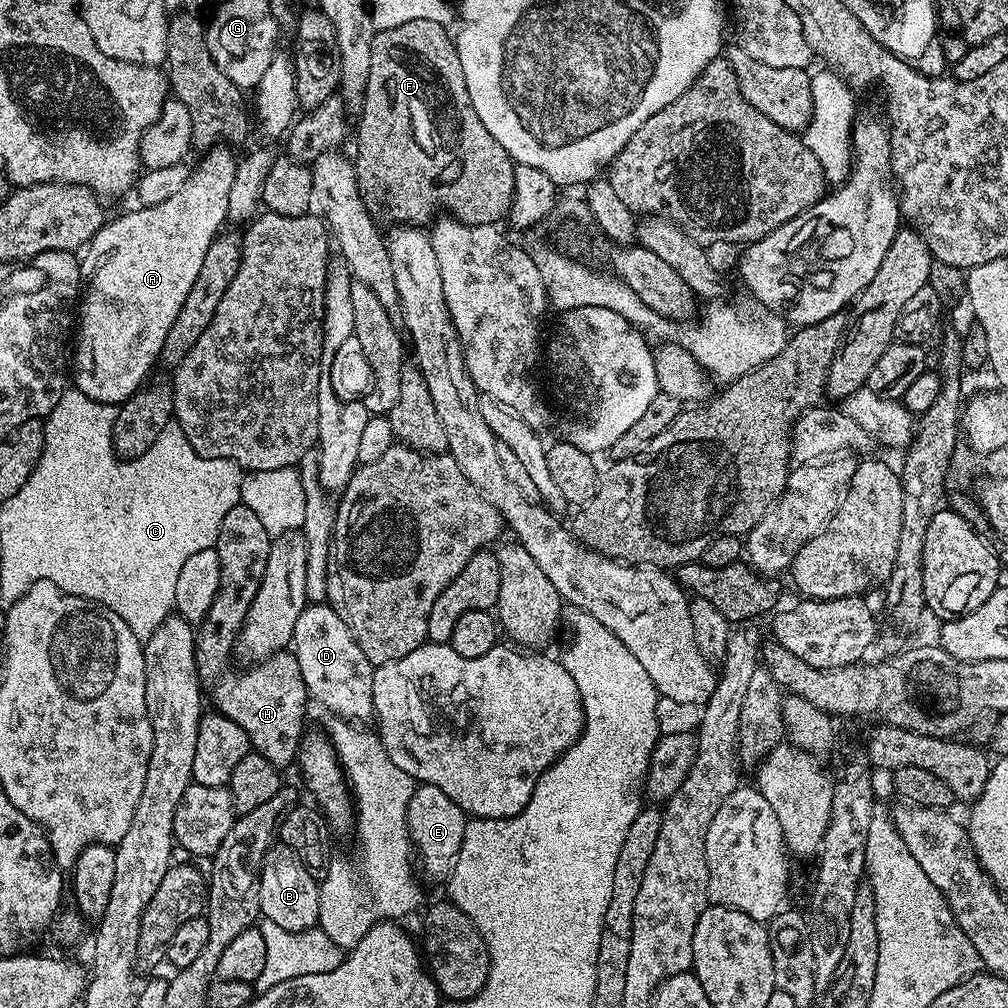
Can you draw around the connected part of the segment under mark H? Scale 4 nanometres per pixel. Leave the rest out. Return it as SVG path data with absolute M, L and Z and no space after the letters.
M238 503L226 518L222 518L220 533L216 539L215 550L220 559L220 585L218 594L206 614L206 618L199 625L196 632L196 675L205 689L212 691L215 711L221 716L230 718L246 730L249 745L262 758L266 758L274 767L287 770L297 763L300 755L300 744L306 735L304 715L308 712L310 697L306 690L306 682L302 682L302 671L291 651L274 652L266 659L253 663L249 672L235 672L232 669L232 648L237 647L240 629L244 627L244 619L254 602L254 594L258 594L258 586L262 582L262 574L266 574L266 558L272 549L273 537L268 535L266 526L258 519L258 514L250 510L245 504Z

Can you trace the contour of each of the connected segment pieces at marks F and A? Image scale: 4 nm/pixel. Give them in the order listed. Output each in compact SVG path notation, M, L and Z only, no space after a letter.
M402 22L402 26L379 29L372 37L370 46L370 78L366 82L364 90L364 125L356 132L356 156L354 167L356 170L355 191L359 192L363 207L371 212L373 217L380 218L385 212L396 226L424 226L437 215L440 204L449 208L451 215L464 224L495 224L499 225L505 219L512 205L514 198L514 170L516 164L502 146L482 126L482 118L474 110L470 102L470 90L466 90L466 78L462 74L462 62L458 62L458 50L456 49L453 37L448 36L449 29L438 22Z
M213 146L203 153L200 162L189 171L186 182L179 188L171 198L166 198L166 202L158 202L158 206L136 206L133 212L128 212L125 216L120 216L117 220L109 219L104 227L96 231L87 245L82 256L80 275L82 277L82 299L78 304L78 323L74 328L74 387L94 398L98 402L109 406L119 406L125 400L142 387L149 379L148 371L152 368L152 363L160 360L162 342L166 342L166 334L170 334L170 326L174 326L174 318L178 318L178 310L182 310L182 302L186 302L186 294L190 294L190 286L194 286L194 278L198 278L198 269L202 266L202 261L206 259L206 250L216 241L216 237L221 235L222 229L228 220L228 207L230 206L230 185L234 183L234 174L238 156L232 152L228 146Z

